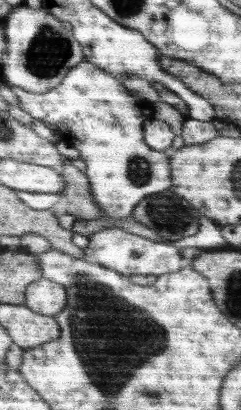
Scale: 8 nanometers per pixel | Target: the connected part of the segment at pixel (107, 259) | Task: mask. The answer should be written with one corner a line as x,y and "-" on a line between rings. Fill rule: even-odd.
115,226
103,228
103,230
93,233
88,237
88,245
83,250
84,256
88,260
127,276
131,274
154,274
159,277
160,274
177,272
182,269
180,249
173,242
149,240

